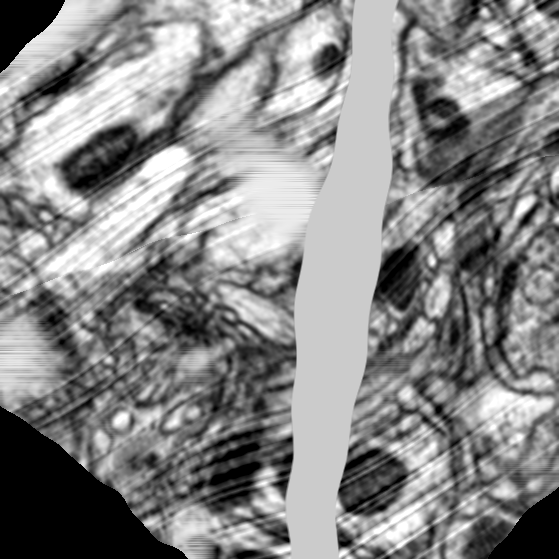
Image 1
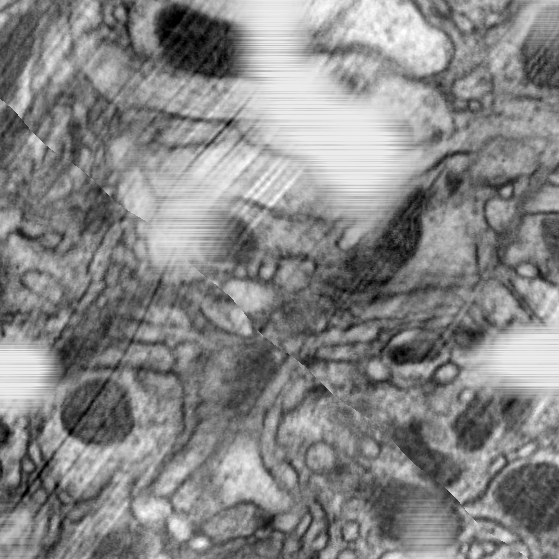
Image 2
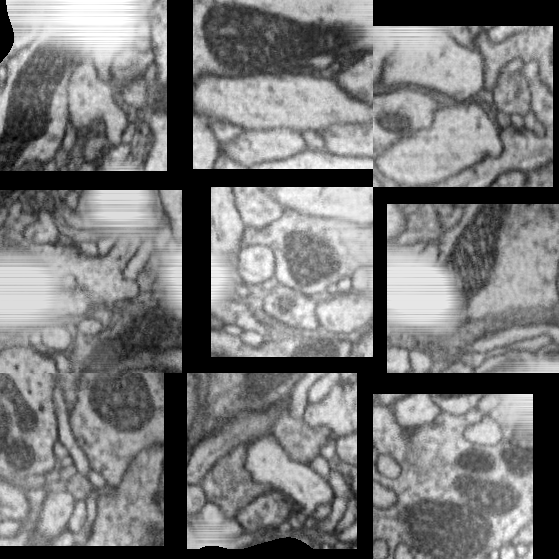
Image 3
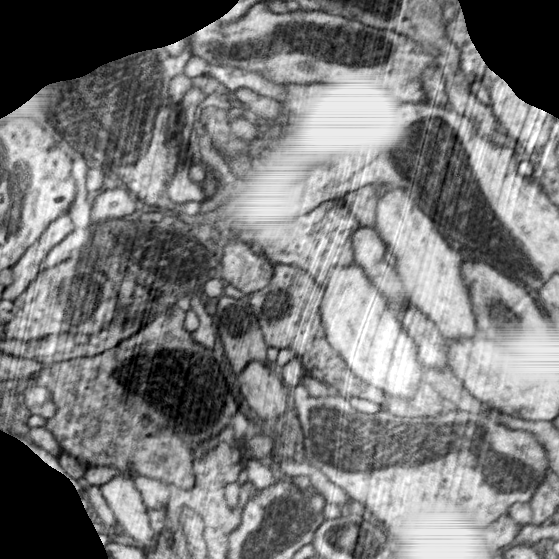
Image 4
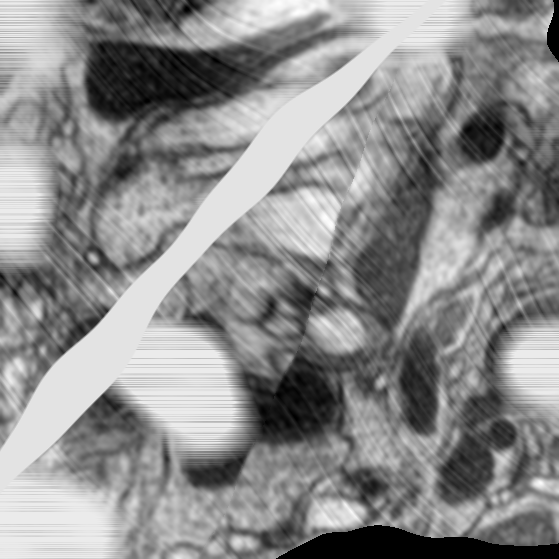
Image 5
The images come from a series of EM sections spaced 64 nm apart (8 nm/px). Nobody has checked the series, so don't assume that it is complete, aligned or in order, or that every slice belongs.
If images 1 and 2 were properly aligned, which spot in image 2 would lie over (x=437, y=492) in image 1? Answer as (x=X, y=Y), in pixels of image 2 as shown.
(x=133, y=472)

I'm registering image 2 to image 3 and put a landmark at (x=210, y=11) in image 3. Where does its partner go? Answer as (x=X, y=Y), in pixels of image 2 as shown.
(x=163, y=8)

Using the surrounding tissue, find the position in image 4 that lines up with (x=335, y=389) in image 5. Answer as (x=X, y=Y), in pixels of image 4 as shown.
(x=223, y=420)

